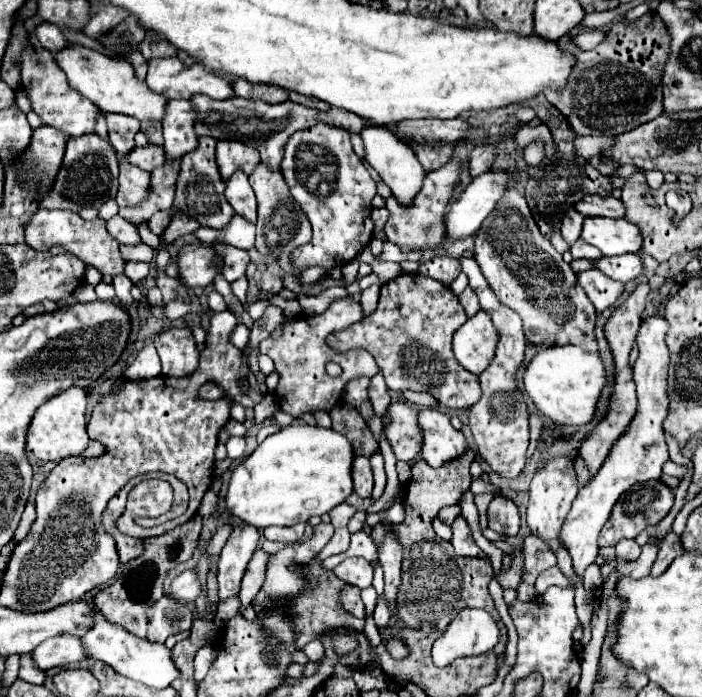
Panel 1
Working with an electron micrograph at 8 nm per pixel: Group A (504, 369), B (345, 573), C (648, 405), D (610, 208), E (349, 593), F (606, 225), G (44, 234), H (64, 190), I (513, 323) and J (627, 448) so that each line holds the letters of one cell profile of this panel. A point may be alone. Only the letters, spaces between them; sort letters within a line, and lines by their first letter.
A I
B
C J
D
E
F
G
H

